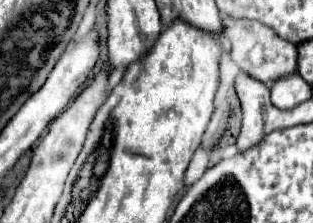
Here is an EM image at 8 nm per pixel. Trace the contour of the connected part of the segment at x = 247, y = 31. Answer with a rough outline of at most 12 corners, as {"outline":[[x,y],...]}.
{"outline":[[229,17],[239,69],[267,85],[297,69],[297,47],[261,21]]}

